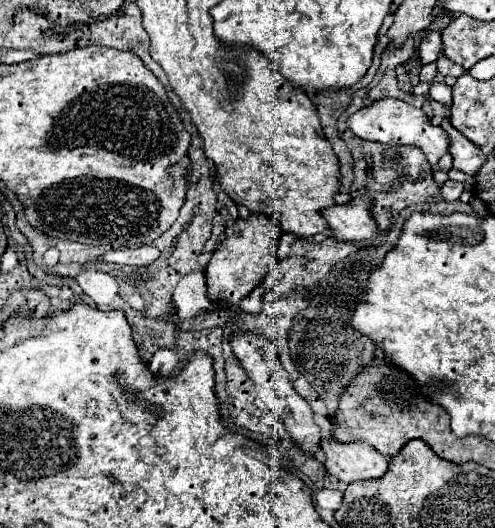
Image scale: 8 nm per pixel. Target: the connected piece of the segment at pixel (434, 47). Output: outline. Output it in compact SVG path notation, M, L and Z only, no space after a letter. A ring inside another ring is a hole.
M429 31L421 45L419 45L419 59L421 59L421 65L427 65L427 63L435 63L437 57L441 55L443 51L443 45L441 45L441 33L439 31Z

